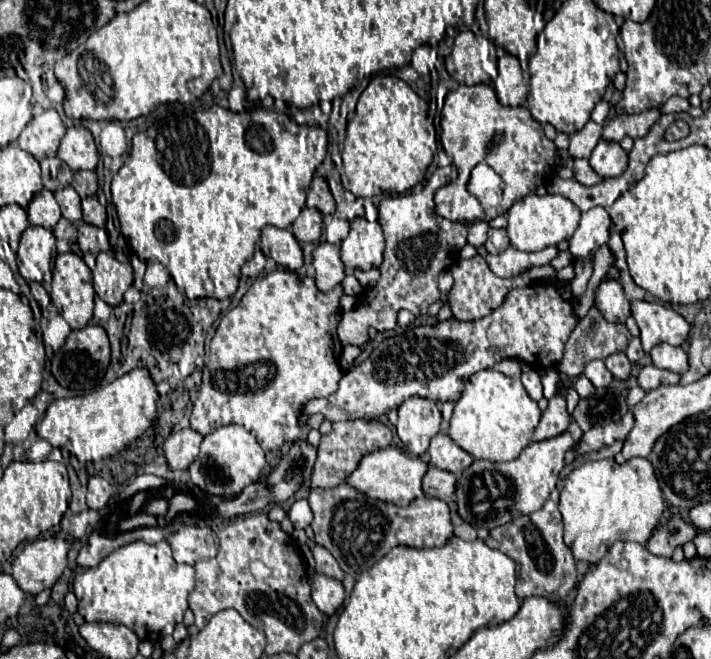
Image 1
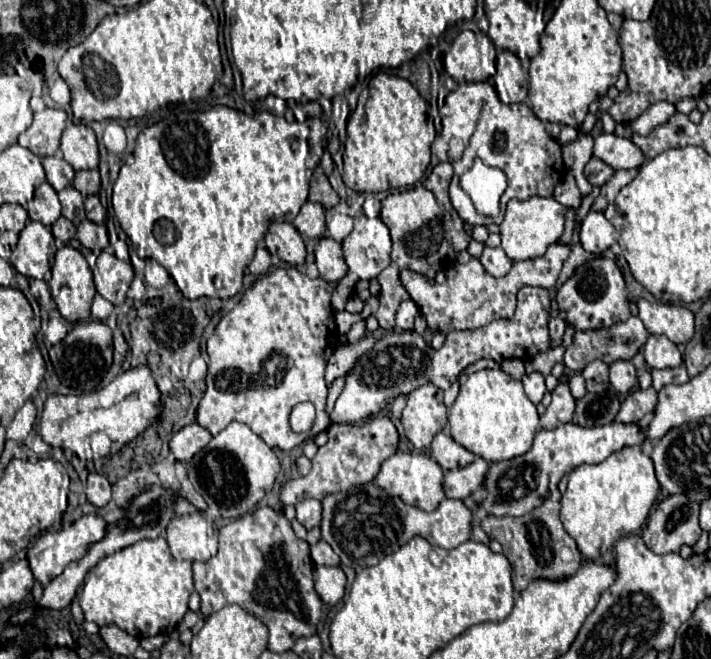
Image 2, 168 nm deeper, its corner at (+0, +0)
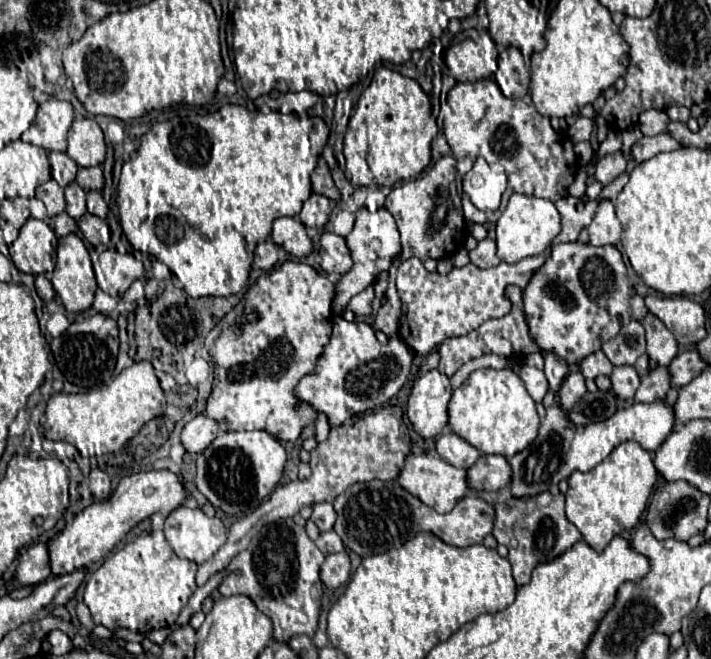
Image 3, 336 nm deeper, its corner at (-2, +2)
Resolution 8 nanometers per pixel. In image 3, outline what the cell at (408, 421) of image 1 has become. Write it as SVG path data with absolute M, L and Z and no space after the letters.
M438 370L420 376L408 398L408 420L420 438L436 438L448 424L450 380Z

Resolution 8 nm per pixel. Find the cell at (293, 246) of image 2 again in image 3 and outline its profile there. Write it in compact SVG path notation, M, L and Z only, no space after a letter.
M278 218L272 224L272 240L294 258L306 258L312 252L312 242L306 236L306 228L300 220Z

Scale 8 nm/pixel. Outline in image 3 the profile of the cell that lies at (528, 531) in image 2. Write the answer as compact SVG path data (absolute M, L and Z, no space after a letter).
M542 492L534 498L510 498L506 502L494 504L494 528L492 536L498 540L498 544L504 544L508 548L508 560L512 564L514 580L518 586L524 586L530 582L532 570L542 562L552 562L566 550L570 550L576 542L582 540L582 534L578 528L568 522L564 514L564 498L562 494L554 496L550 492Z

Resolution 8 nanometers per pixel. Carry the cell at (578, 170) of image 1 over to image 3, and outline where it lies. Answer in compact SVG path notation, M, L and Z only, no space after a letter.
M616 152L616 154L604 156L602 160L598 160L596 170L594 170L594 178L596 178L596 182L606 186L612 180L616 180L624 170L626 170L626 158L622 156L622 152Z

